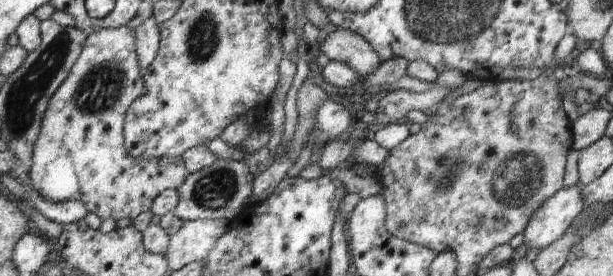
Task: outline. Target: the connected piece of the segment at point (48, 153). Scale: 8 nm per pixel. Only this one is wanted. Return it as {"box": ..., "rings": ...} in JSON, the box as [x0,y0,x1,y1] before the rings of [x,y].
{"box":[29,26,189,220],"rings":[[[122,26],[119,28],[102,28],[101,30],[95,31],[87,36],[84,47],[76,60],[76,63],[72,66],[68,77],[64,80],[64,83],[54,92],[54,95],[50,98],[49,104],[47,105],[44,117],[41,121],[40,133],[37,135],[36,141],[33,145],[32,163],[29,169],[29,178],[31,179],[30,185],[45,199],[51,202],[67,202],[72,200],[78,200],[82,202],[89,213],[98,215],[100,219],[126,219],[133,220],[138,217],[141,213],[148,212],[151,208],[154,198],[157,198],[164,190],[178,190],[179,187],[184,183],[186,176],[189,171],[186,169],[181,156],[171,158],[152,158],[151,160],[144,158],[133,158],[127,154],[125,148],[125,139],[123,134],[123,125],[125,122],[125,115],[128,108],[140,95],[142,95],[144,82],[141,67],[136,53],[135,46],[135,31],[129,26]]]}

